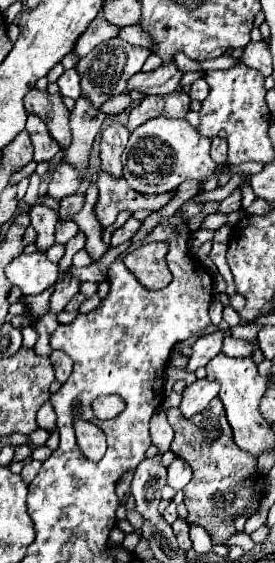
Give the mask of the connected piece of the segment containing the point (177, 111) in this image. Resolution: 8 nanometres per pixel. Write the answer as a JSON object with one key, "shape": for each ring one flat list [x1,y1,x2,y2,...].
{"shape":[[176,90,166,96,146,96,140,100,132,110,128,118,128,130,132,132,136,126,144,124,150,118,156,116,168,116,168,118,184,118,190,106,190,98,184,90]]}

